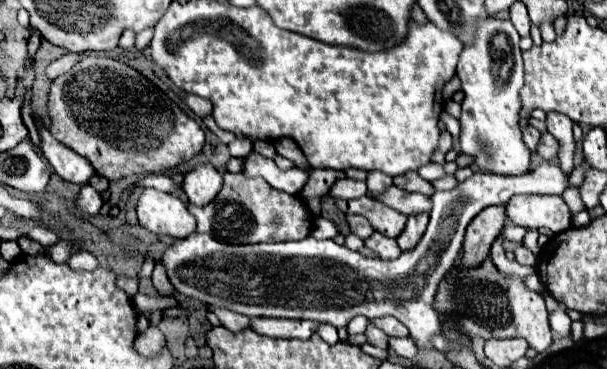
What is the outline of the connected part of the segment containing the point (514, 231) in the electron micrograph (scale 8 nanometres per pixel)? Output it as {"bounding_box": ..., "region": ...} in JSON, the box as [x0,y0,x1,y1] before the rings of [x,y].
{"bounding_box":[501,222,527,242],"region":[[[507,222],[507,226],[505,226],[505,230],[501,232],[501,236],[503,236],[505,240],[521,242],[521,240],[523,240],[523,236],[525,236],[525,232],[527,232],[527,228],[521,228],[521,226],[515,226],[515,224]]]}

